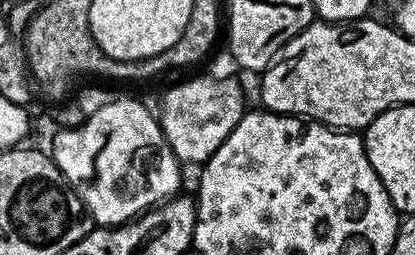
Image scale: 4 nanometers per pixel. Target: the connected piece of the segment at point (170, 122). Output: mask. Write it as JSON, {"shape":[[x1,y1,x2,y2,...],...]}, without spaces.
{"shape":[[190,78,187,82,178,82,162,94,162,111,157,111,158,123,162,126,164,136,178,157,179,163,198,162,204,164,224,144,227,136,240,124,242,115,247,113,246,98,242,95,242,86,234,78]]}

